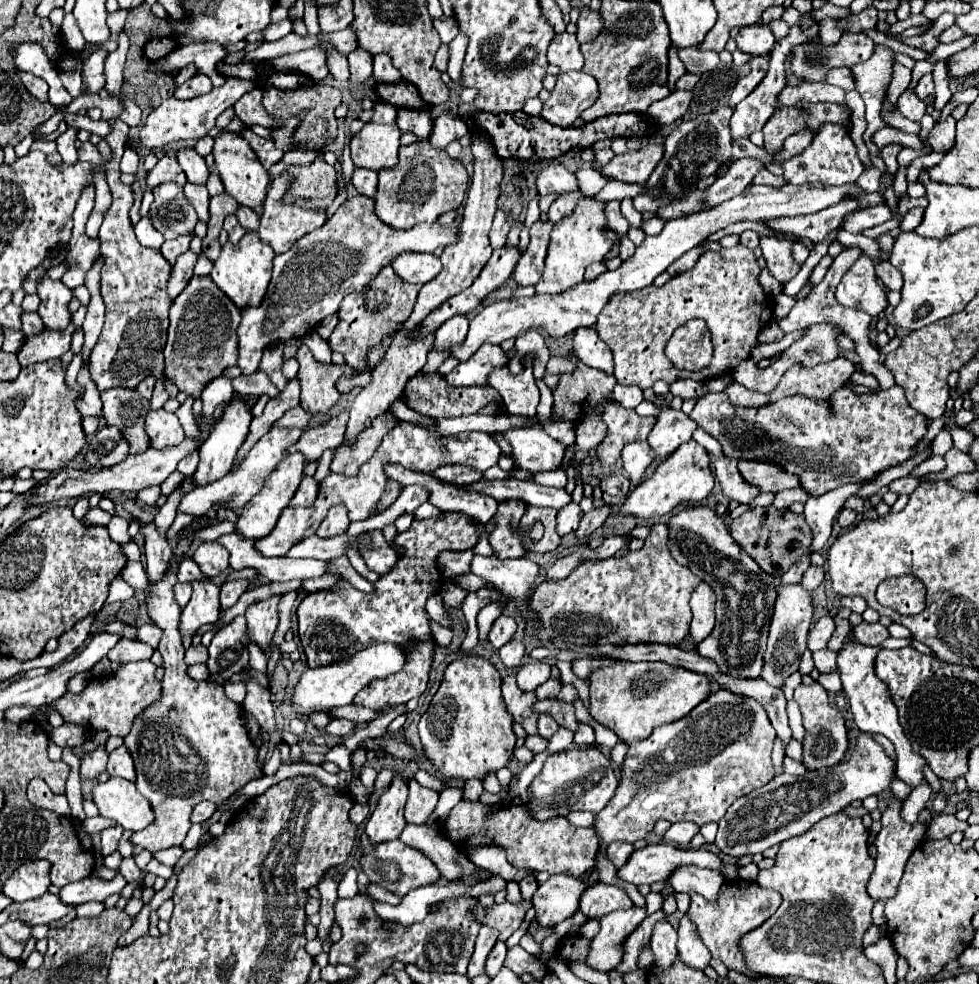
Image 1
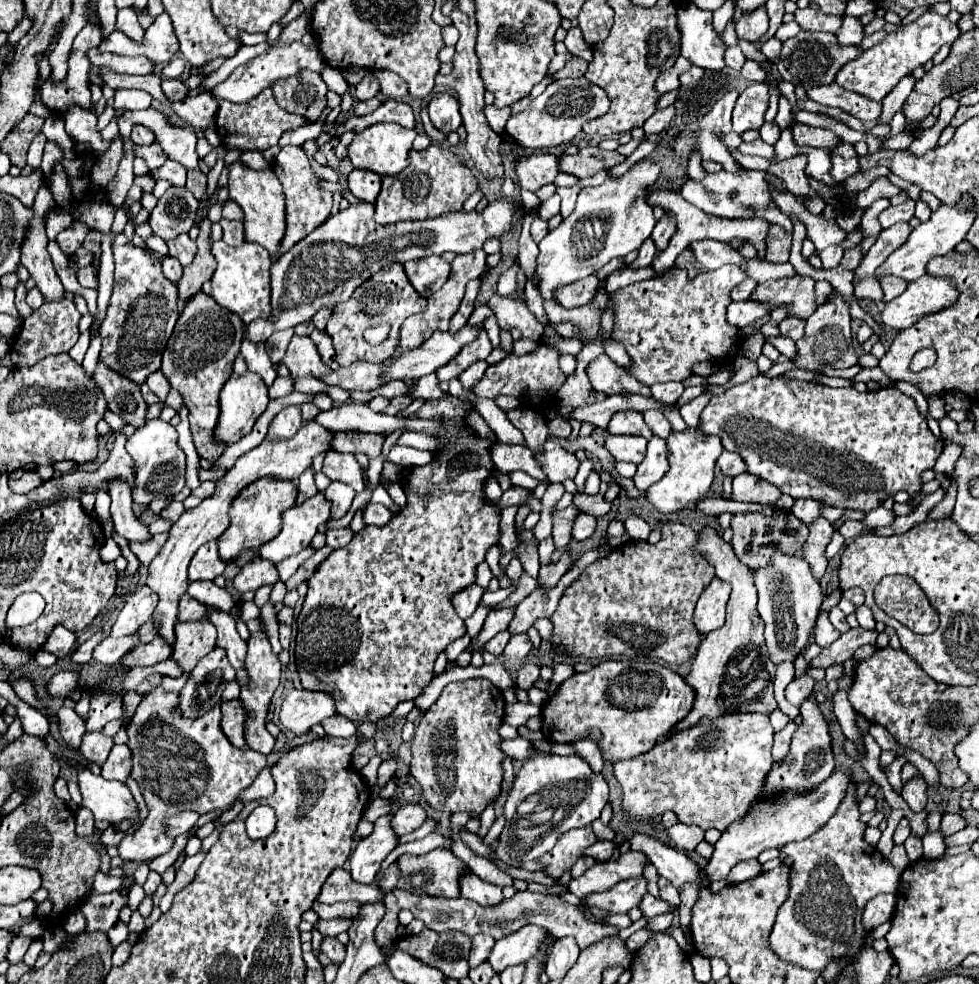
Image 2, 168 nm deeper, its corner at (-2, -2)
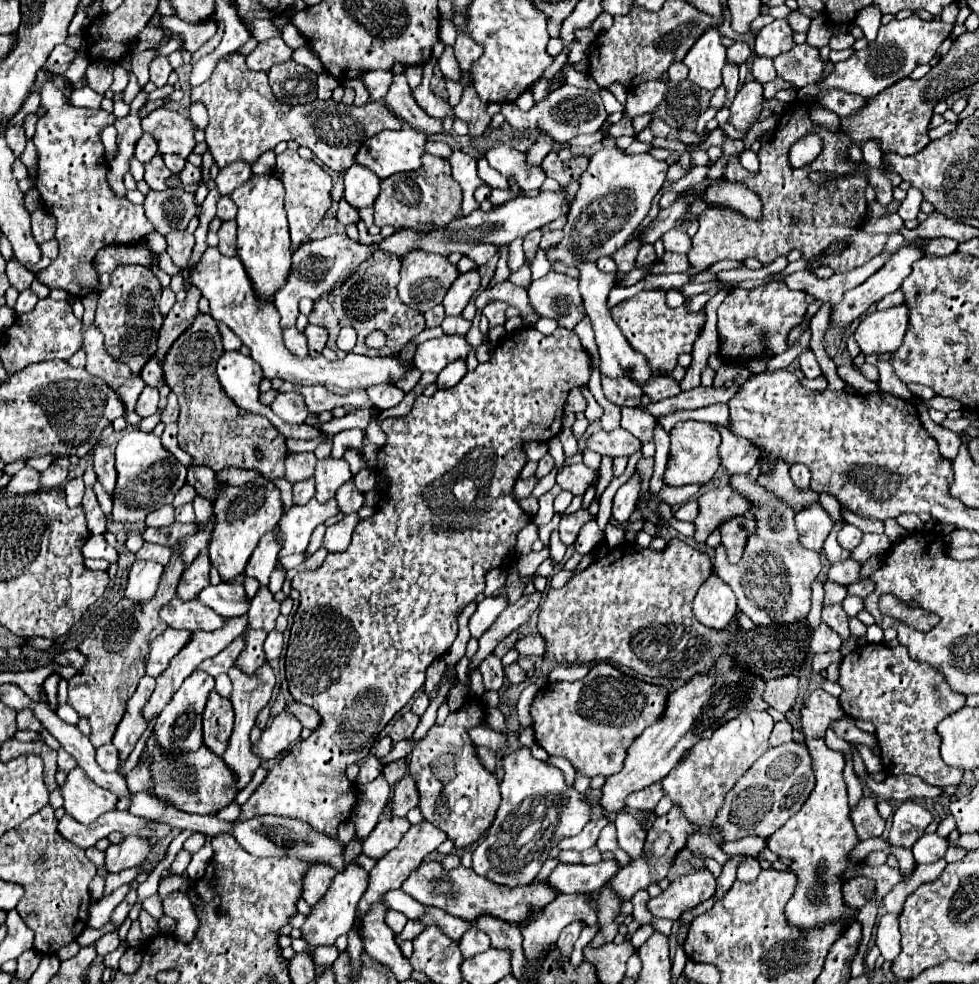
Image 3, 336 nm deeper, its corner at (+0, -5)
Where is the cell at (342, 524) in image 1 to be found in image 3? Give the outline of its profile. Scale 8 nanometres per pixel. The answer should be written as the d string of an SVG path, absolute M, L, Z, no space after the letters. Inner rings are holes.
M326 458L320 460L316 464L316 500L318 502L328 502L330 498L334 498L336 490L350 478L350 468L346 460L334 460L334 458Z

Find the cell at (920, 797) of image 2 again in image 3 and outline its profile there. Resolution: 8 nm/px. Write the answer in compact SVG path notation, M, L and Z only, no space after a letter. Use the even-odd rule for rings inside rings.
M900 804L894 812L894 822L890 828L890 844L910 848L932 822L932 814L920 804Z

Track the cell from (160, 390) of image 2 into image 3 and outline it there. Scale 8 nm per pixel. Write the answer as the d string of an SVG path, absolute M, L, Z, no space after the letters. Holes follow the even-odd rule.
M150 360L150 364L146 364L144 372L140 374L140 378L142 378L148 386L160 390L162 384L164 384L164 374L162 374L162 366L160 366L160 362L158 362L158 360Z

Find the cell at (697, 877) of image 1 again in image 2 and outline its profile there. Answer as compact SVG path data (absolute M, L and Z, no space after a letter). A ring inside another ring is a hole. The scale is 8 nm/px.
M634 833L630 839L630 849L644 853L650 863L658 869L658 875L668 879L676 889L680 889L684 883L698 883L700 881L700 867L686 857L682 851L672 849L658 839L644 835L644 833Z

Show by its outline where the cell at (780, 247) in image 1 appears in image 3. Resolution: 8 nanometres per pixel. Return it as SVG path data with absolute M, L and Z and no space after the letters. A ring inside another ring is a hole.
M768 282L752 290L732 290L722 306L718 308L718 334L720 334L720 356L726 364L746 362L758 356L772 356L786 352L786 338L792 326L796 326L814 296L802 290L790 290L782 282Z

